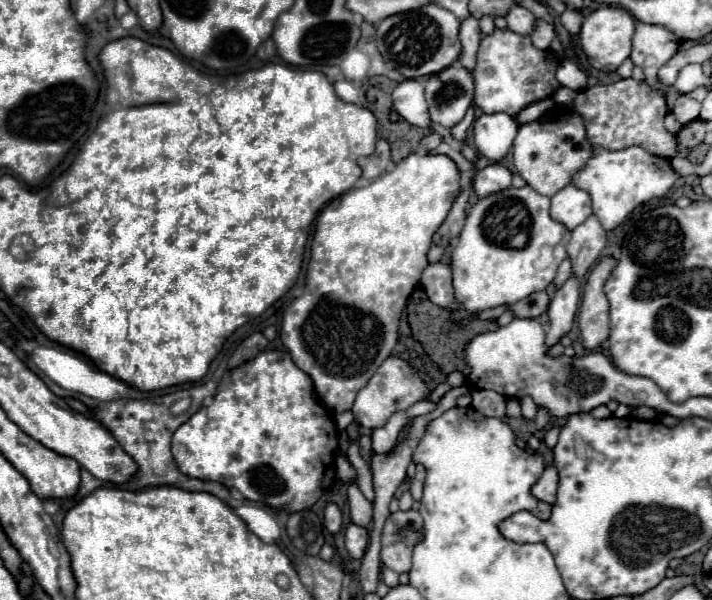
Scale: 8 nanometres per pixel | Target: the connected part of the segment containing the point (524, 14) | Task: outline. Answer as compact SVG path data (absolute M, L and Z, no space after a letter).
M513 6L513 8L507 12L505 20L507 20L507 26L509 26L513 32L517 32L517 34L531 34L531 32L533 32L535 16L533 16L527 8L523 8L523 6Z

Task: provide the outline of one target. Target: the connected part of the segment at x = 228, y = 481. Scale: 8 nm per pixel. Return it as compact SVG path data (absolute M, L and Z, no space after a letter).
M265 350L241 368L229 370L213 398L213 404L195 412L175 430L171 452L177 468L189 478L221 482L227 488L239 490L247 500L283 508L289 514L293 510L311 508L321 498L321 492L329 490L335 480L333 454L337 454L339 448L339 432L333 414L311 396L311 390L313 380L295 366L287 350Z

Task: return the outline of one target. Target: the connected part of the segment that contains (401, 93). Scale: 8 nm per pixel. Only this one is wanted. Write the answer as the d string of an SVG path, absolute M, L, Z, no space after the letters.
M409 78L397 84L397 88L393 90L393 108L413 126L421 126L421 128L429 128L433 132L441 132L443 140L453 144L453 136L447 128L441 128L437 124L431 122L429 112L427 112L427 102L423 96L423 84L417 78Z

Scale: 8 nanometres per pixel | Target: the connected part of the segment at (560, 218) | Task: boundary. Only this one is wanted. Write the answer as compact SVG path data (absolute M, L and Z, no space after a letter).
M567 184L551 198L551 218L569 230L577 228L591 216L591 198L585 190Z

